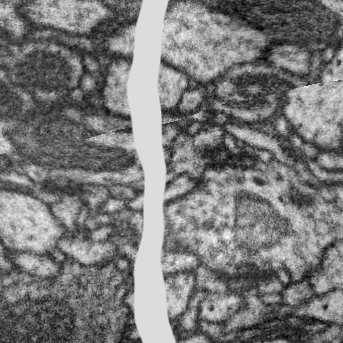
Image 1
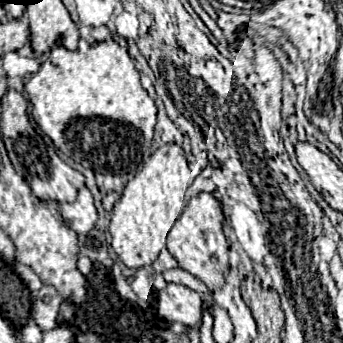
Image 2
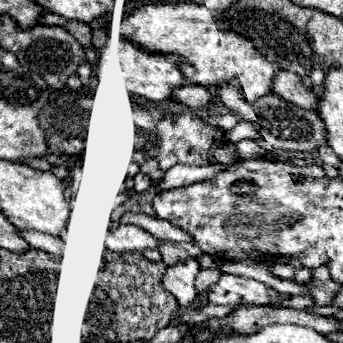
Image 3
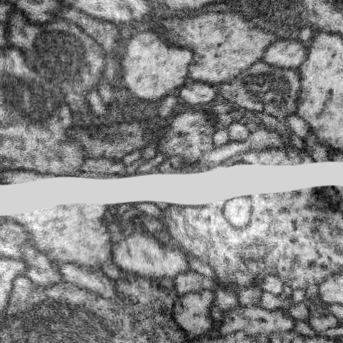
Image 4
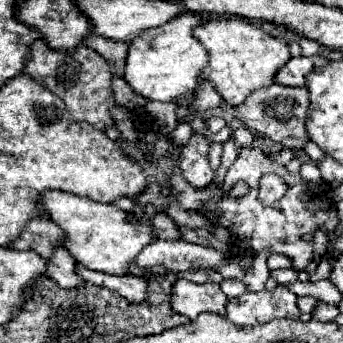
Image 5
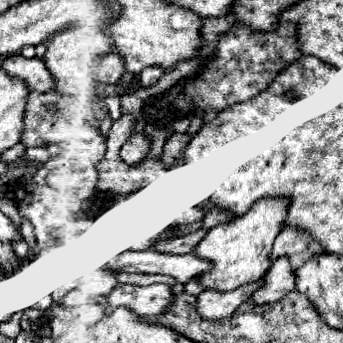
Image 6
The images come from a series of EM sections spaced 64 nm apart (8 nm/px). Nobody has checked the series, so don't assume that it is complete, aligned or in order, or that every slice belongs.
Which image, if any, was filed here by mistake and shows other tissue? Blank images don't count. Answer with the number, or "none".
2

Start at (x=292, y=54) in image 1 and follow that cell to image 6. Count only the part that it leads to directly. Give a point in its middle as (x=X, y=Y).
(x=34, y=72)

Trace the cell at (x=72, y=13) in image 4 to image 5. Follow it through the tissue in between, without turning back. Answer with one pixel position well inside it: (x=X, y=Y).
(x=115, y=53)

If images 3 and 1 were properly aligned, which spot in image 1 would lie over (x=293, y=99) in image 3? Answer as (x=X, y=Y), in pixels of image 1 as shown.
(x=302, y=70)

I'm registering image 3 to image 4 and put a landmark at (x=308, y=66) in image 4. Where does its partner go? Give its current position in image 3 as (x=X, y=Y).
(x=334, y=110)

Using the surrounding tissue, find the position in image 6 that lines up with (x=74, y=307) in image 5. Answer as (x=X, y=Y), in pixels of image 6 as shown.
(x=279, y=319)

